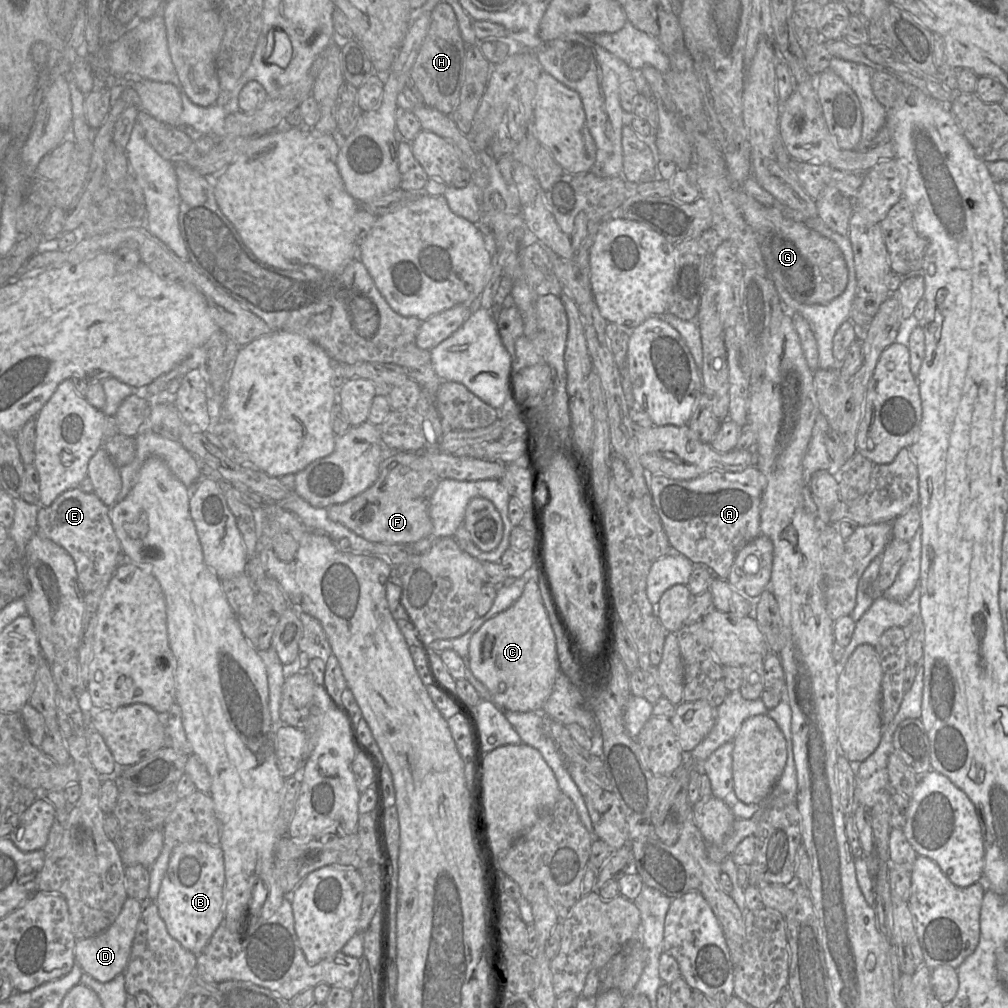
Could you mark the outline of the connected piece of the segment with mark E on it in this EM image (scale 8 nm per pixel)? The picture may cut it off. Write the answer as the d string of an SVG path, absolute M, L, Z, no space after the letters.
M74 488L60 494L48 507L40 508L37 514L37 534L52 540L69 553L76 566L80 587L85 593L94 590L104 578L112 578L118 566L126 561L108 512L109 507L96 494L85 493L79 488Z

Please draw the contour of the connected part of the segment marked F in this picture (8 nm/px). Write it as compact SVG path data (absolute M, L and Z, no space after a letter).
M388 452L383 457L376 481L364 492L342 504L327 508L328 518L373 543L410 544L432 532L430 498L439 478L424 465L421 452Z

